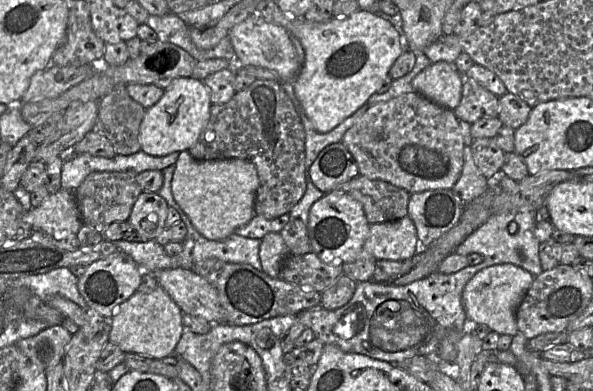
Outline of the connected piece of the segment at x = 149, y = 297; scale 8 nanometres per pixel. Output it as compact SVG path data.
M159 285L150 293L137 291L118 306L110 319L109 341L125 353L137 353L154 360L174 354L183 331L183 312L169 294Z

